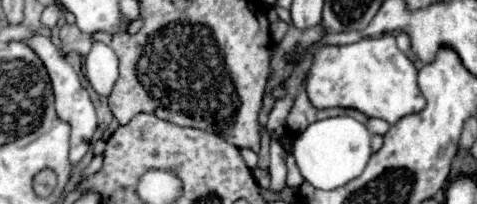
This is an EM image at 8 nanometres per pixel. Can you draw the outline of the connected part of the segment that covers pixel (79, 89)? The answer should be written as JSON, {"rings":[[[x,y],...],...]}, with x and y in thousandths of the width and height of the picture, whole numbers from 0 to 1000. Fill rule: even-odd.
{"rings":[[[73,167],[69,186],[52,196],[78,265],[82,284],[90,294],[99,353],[103,353],[103,382],[107,382],[107,422],[111,422],[111,461],[115,461],[115,539],[119,539],[119,569],[136,598],[149,608],[149,745],[145,745],[145,784],[153,814],[161,814],[170,794],[170,775],[182,755],[187,716],[191,716],[191,676],[203,637],[203,559],[199,559],[199,520],[182,461],[182,441],[174,431],[174,412],[166,402],[166,373],[161,353],[140,314],[140,294],[132,275],[124,275],[119,235],[107,216],[107,196],[90,167]]]}

